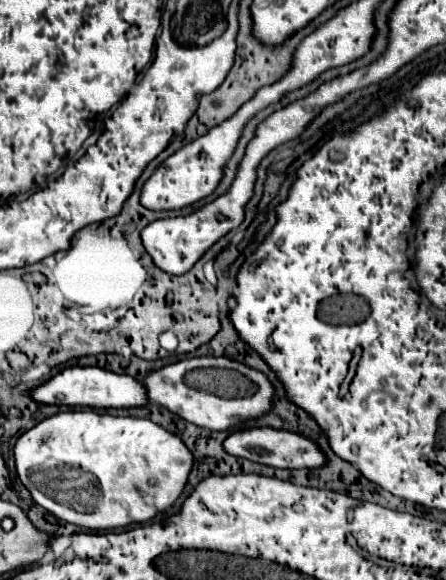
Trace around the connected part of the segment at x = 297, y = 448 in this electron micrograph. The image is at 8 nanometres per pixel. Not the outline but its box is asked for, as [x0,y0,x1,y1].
[223,427,327,469]

